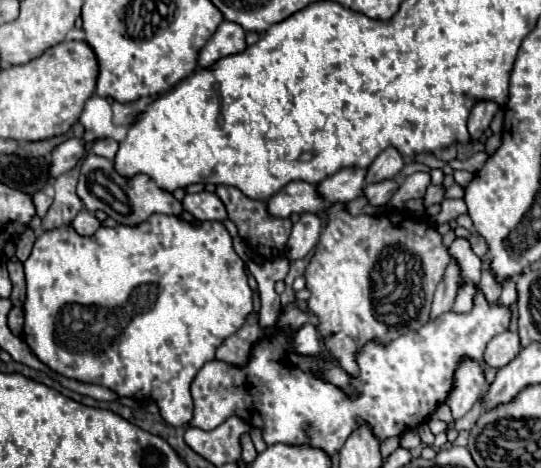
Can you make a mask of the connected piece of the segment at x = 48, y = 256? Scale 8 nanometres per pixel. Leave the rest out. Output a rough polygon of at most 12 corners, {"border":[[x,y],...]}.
{"border":[[221,222],[47,230],[23,336],[193,418],[253,312]]}

